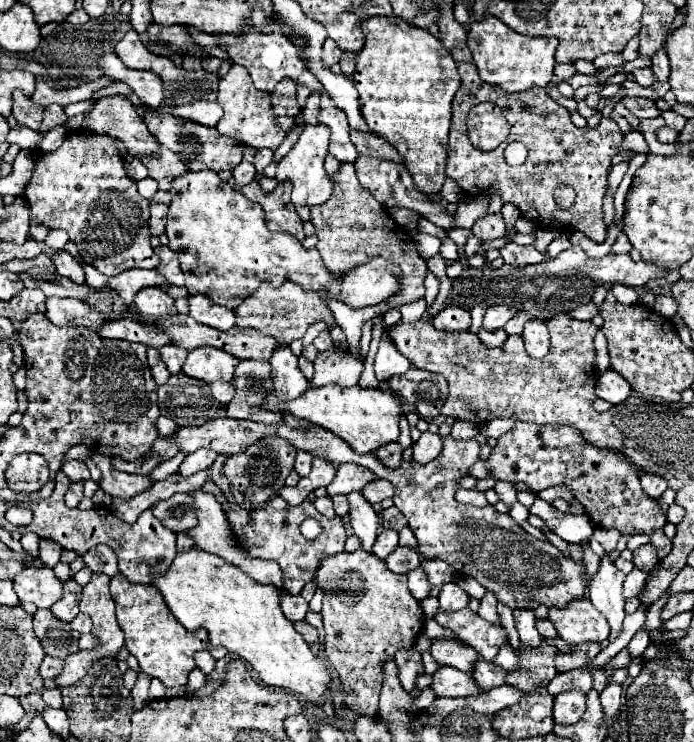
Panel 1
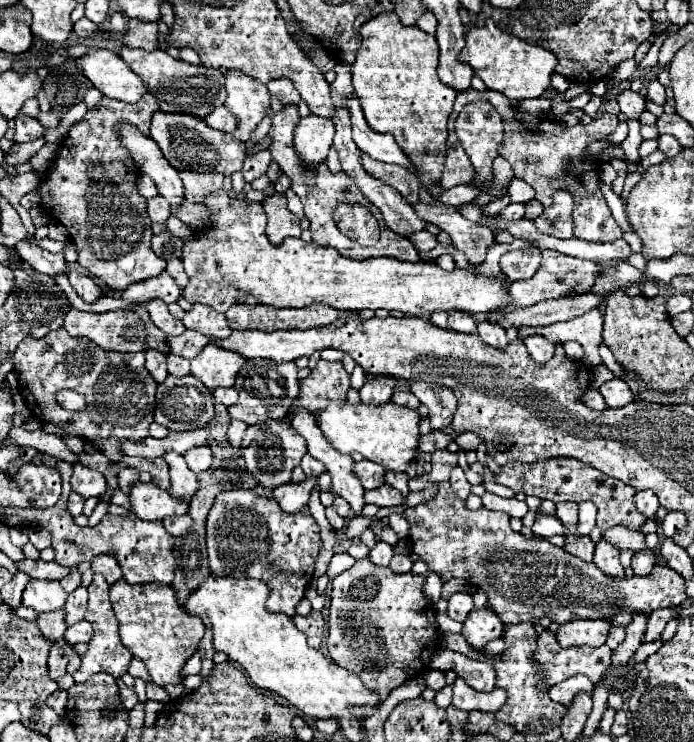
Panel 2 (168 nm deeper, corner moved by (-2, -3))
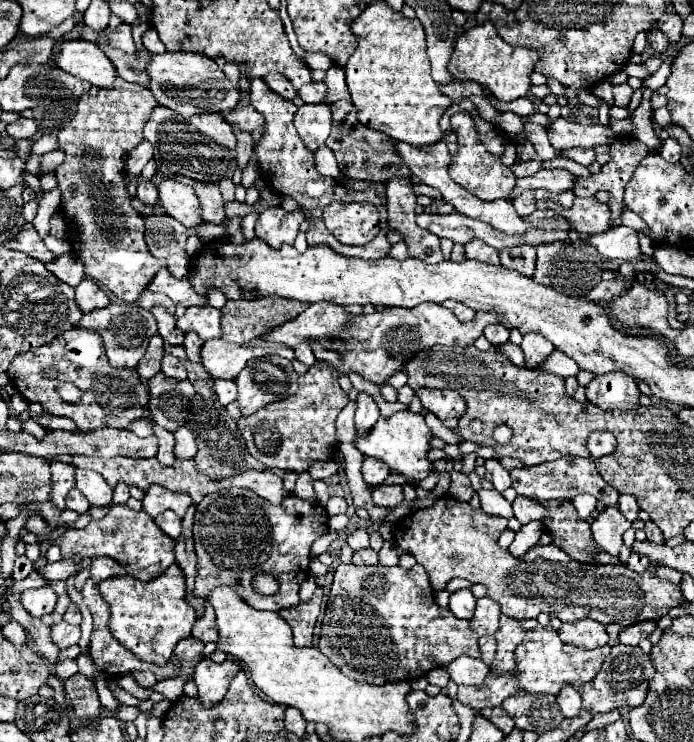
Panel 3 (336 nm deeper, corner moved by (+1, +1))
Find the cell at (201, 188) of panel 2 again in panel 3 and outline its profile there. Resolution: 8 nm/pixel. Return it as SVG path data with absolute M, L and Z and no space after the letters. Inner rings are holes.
M198 182L194 186L196 196L202 206L202 218L204 222L210 224L224 224L226 222L226 212L224 212L224 200L220 196L220 190L216 184L206 184Z

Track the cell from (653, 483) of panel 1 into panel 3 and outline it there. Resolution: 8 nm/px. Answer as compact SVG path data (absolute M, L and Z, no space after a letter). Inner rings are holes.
M620 496L618 498L618 510L626 516L626 520L634 522L638 518L638 512L640 512L640 506L638 506L638 500L634 500L634 496Z

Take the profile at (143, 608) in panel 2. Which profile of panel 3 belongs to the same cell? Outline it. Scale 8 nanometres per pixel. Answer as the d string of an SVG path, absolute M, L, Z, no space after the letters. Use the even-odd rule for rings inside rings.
M176 562L170 564L162 576L150 582L140 582L132 576L108 578L98 584L98 590L110 606L108 628L112 636L134 656L156 666L164 666L172 658L176 644L190 636L196 622L196 612L186 602L186 580Z

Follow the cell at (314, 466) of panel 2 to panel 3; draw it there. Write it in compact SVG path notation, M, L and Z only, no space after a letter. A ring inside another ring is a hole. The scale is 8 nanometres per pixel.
M328 460L328 462L314 462L314 468L310 468L310 476L316 480L328 480L338 472L338 464Z

